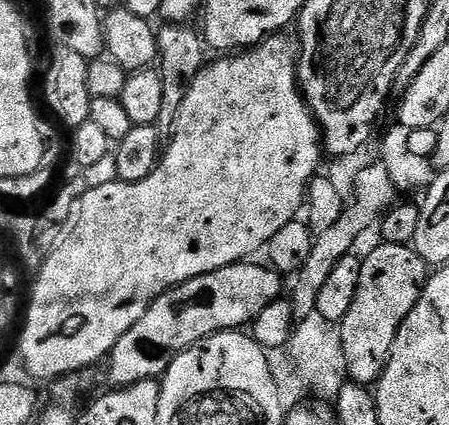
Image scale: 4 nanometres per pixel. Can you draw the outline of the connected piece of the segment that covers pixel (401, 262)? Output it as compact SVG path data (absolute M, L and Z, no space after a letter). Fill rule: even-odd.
M384 242L377 250L363 255L354 304L350 304L350 312L346 312L338 326L348 366L347 377L353 383L367 388L379 383L380 375L387 368L388 358L392 355L394 340L420 299L420 291L426 281L424 270L426 263L416 255L411 245Z

